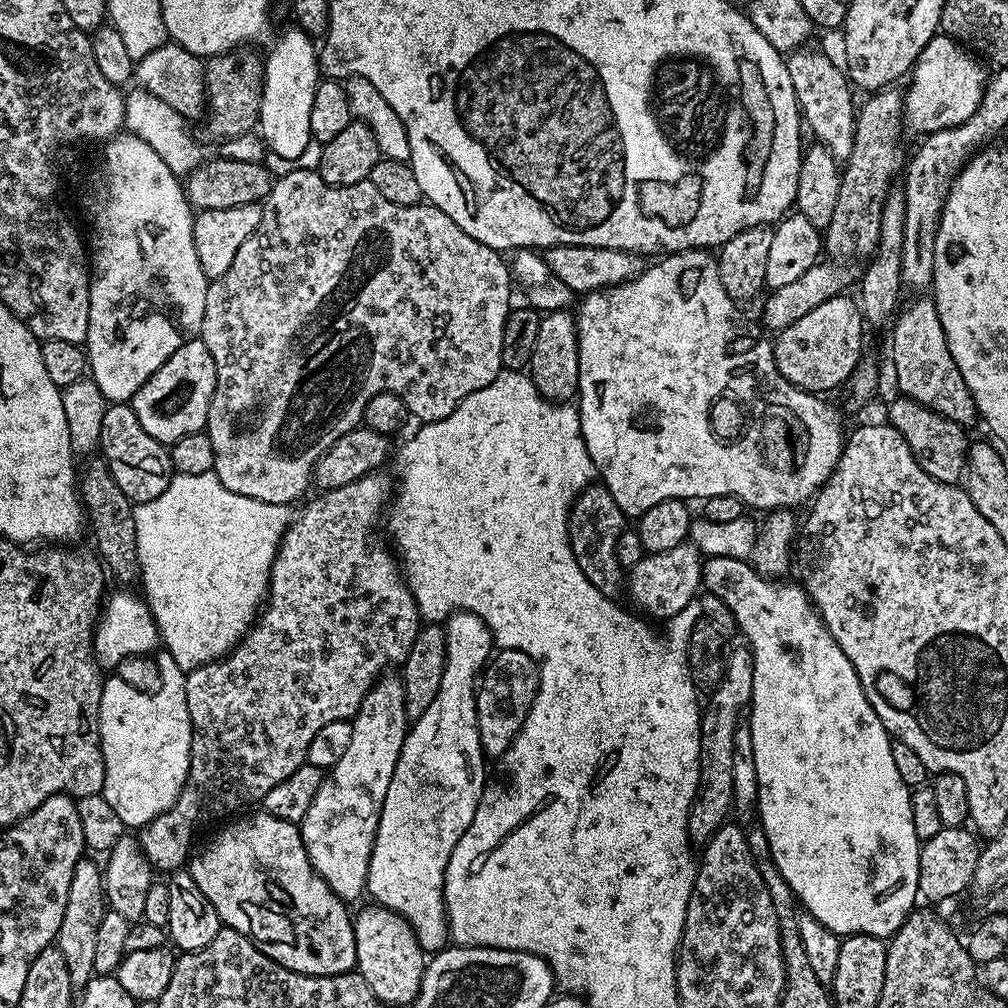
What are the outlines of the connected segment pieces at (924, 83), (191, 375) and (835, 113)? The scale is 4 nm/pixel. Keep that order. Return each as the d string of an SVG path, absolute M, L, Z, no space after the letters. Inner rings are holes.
M933 36L932 41L920 51L920 57L910 69L912 82L904 96L904 123L909 129L913 128L914 131L920 132L919 134L941 132L947 128L957 128L981 111L980 103L984 100L984 68L975 58L977 59L965 45L953 40L951 36Z
M189 338L131 396L130 403L134 414L138 414L138 422L142 422L142 430L146 430L150 438L159 440L165 446L171 446L186 434L205 431L210 398L214 394L215 385L216 371L214 358L210 358L210 350L206 350L206 346L199 338Z
M797 50L787 57L788 73L790 82L796 91L796 102L802 113L803 123L817 136L823 147L829 148L833 156L847 158L852 153L852 139L856 133L857 105L852 105L852 88L844 77L844 72L824 52L804 52L808 50Z

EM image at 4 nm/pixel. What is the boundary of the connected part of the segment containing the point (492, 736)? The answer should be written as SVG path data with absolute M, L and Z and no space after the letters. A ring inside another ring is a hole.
M500 648L489 659L476 689L476 725L485 757L503 757L522 730L540 689L540 667L517 648Z

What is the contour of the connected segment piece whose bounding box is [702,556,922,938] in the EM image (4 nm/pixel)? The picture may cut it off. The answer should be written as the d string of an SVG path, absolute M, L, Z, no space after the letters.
M710 556L703 561L703 587L711 595L722 598L728 609L732 611L734 624L737 629L744 631L747 647L752 649L752 665L754 666L754 690L750 713L750 727L754 742L754 770L758 770L758 820L764 823L764 836L768 839L768 848L772 851L772 860L780 871L782 879L788 883L787 891L797 901L800 900L803 911L809 912L822 926L843 938L846 936L878 936L890 938L902 926L908 913L913 911L918 900L920 887L918 886L918 866L920 865L921 840L914 834L914 818L912 817L912 794L908 785L902 782L898 769L894 766L892 753L893 737L884 729L883 722L878 718L876 711L870 706L866 694L862 690L862 682L842 646L834 642L830 630L822 622L816 608L808 598L799 583L777 583L775 579L761 576L748 560L738 558L722 558Z

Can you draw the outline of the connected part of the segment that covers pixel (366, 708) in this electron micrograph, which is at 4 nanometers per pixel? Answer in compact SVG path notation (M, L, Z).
M381 675L362 698L362 706L358 706L351 719L350 747L338 758L330 774L321 779L310 810L306 810L298 824L314 870L345 902L353 902L360 895L363 897L368 887L370 854L380 811L410 727L403 679L399 675L388 675Z

